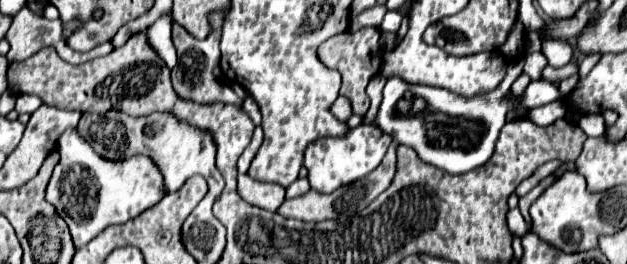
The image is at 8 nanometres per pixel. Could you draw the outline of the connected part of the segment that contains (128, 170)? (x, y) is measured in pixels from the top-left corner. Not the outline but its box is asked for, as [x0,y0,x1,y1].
[47,130,163,248]

